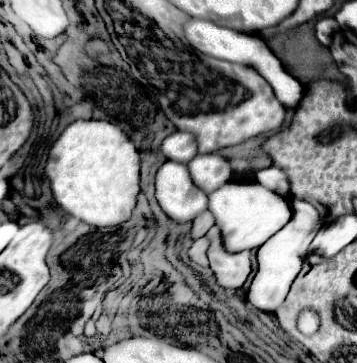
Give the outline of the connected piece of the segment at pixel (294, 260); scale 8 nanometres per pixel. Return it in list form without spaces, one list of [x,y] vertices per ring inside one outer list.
[[[292,201],[292,219],[288,221],[288,225],[284,229],[280,229],[276,235],[272,235],[256,253],[258,259],[258,273],[250,285],[248,291],[248,301],[266,313],[274,313],[286,299],[290,285],[294,283],[296,275],[302,269],[304,257],[308,253],[308,247],[314,239],[314,235],[322,229],[322,221],[320,221],[320,213],[316,211],[314,205],[310,205],[308,201]]]

